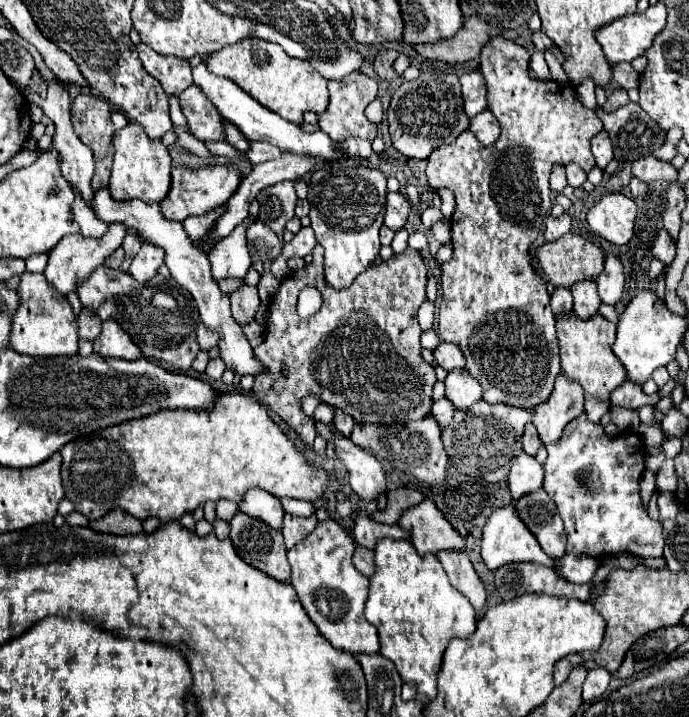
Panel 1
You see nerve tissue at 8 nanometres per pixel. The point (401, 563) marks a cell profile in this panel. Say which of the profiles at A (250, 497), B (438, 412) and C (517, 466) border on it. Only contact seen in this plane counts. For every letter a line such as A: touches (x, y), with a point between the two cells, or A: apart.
A: apart
B: apart
C: apart

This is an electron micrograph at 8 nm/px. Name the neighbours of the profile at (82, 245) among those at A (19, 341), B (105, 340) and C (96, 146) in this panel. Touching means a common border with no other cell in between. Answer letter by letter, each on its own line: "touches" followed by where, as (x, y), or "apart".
A: touches (53, 285)
B: apart
C: apart

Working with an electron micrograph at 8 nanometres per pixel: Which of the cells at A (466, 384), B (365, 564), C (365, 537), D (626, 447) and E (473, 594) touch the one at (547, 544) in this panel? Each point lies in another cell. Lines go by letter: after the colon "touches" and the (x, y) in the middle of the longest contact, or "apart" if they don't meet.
A: apart
B: apart
C: apart
D: touches (559, 515)
E: apart

